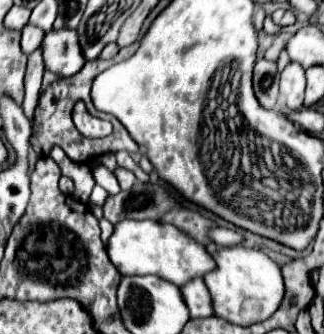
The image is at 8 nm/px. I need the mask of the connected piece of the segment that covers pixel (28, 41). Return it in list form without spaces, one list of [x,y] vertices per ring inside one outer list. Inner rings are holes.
[[[27,24],[25,28],[23,28],[23,34],[21,34],[21,50],[29,56],[29,54],[33,54],[37,48],[39,48],[39,44],[41,44],[41,40],[43,40],[43,30],[41,28],[37,28],[37,26],[33,26],[33,24]]]

